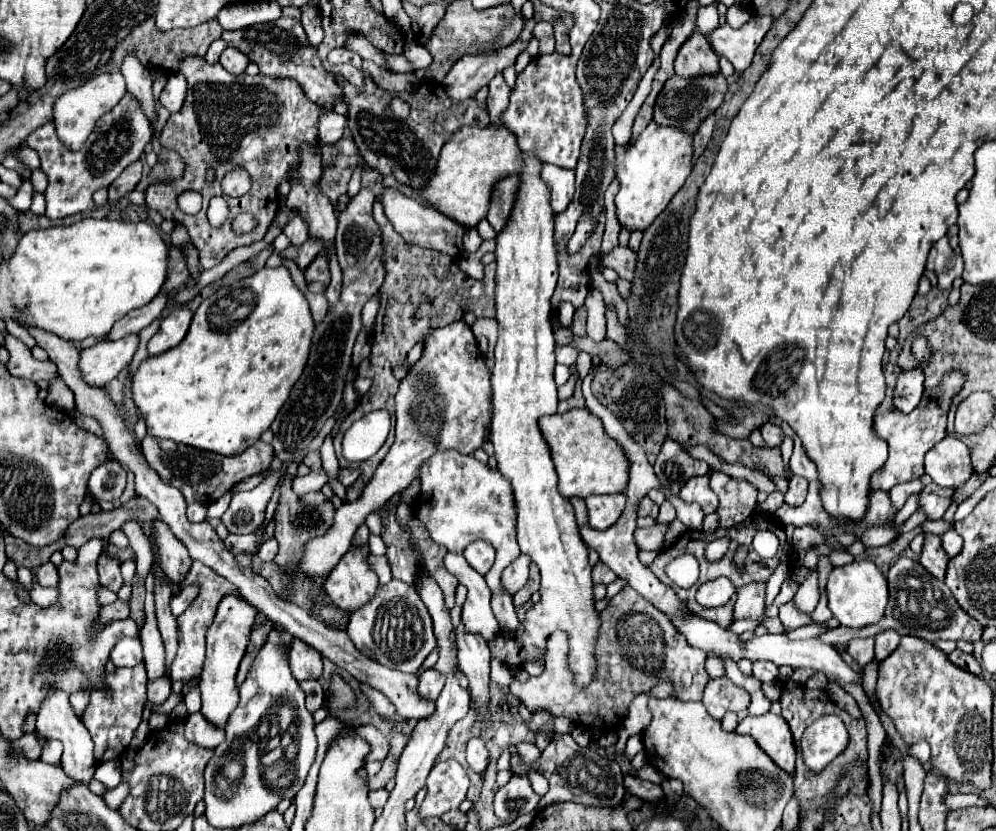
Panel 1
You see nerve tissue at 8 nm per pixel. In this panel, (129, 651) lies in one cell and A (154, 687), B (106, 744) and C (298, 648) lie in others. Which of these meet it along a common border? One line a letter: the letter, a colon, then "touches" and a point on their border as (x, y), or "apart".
A: apart
B: touches (128, 667)
C: apart

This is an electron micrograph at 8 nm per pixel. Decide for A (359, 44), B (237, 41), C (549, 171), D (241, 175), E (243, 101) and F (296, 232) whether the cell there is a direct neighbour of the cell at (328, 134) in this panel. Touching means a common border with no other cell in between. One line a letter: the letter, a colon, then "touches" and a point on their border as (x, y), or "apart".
A: apart
B: touches (325, 108)
C: apart
D: apart
E: touches (318, 125)
F: apart

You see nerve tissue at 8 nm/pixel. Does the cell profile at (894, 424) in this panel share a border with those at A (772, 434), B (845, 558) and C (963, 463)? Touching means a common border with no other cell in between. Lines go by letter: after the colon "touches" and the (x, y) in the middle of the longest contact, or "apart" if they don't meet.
A: apart
B: apart
C: touches (928, 450)

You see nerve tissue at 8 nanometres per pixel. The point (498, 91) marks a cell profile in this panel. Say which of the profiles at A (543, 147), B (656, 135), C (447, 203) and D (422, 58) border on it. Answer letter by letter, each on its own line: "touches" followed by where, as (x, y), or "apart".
A: touches (506, 108)
B: apart
C: touches (495, 127)
D: apart

